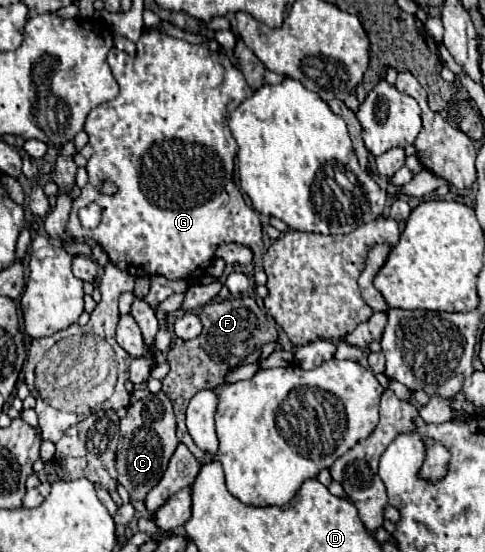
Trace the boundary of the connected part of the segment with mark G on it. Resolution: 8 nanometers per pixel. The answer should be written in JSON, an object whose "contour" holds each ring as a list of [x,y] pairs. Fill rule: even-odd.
{"contour":[[[143,32],[135,46],[133,56],[117,48],[109,50],[109,68],[119,84],[119,96],[101,104],[87,116],[85,132],[89,134],[95,156],[91,156],[85,166],[89,182],[73,200],[65,232],[73,240],[81,236],[95,238],[109,260],[131,276],[161,274],[171,280],[195,280],[211,264],[213,252],[223,242],[237,242],[259,254],[263,248],[261,222],[233,184],[237,142],[227,126],[229,114],[249,98],[253,90],[245,82],[241,70],[235,68],[223,52],[211,52],[201,44],[191,44],[163,32]],[[103,180],[115,182],[119,192],[115,196],[101,196],[97,186]],[[91,202],[101,206],[103,218],[95,230],[85,230],[79,224],[77,210]]]}

